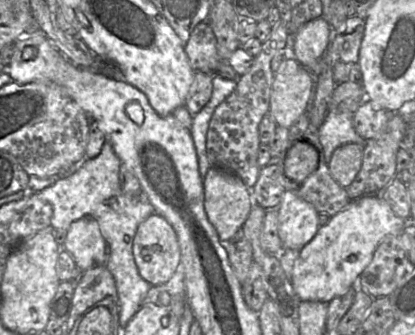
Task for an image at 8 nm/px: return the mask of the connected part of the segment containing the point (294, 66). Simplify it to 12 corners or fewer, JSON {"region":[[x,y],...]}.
{"region":[[294,57],[274,73],[270,113],[290,128],[307,110],[314,77]]}

